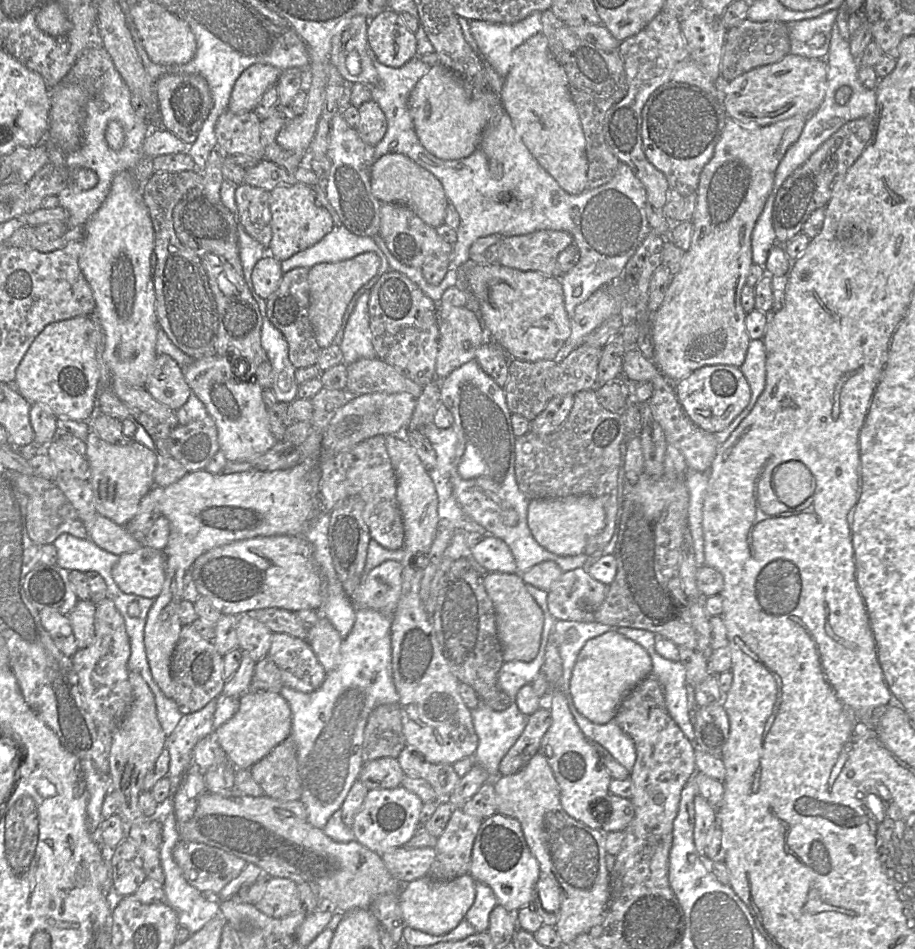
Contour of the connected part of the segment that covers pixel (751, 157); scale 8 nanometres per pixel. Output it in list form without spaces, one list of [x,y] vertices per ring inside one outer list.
[[[796,115],[767,126],[745,126],[727,116],[724,130],[714,148],[712,157],[706,163],[700,173],[699,183],[696,191],[696,206],[691,220],[692,236],[690,247],[687,251],[685,251],[682,257],[680,270],[672,277],[661,306],[655,313],[650,315],[650,330],[653,346],[652,362],[656,365],[659,371],[668,378],[668,380],[672,380],[674,382],[679,381],[682,378],[688,376],[694,370],[705,365],[727,364],[740,367],[744,362],[750,338],[745,326],[746,312],[741,305],[741,290],[745,285],[749,269],[753,264],[751,247],[752,231],[756,220],[761,214],[766,200],[772,191],[776,169],[787,149],[798,139],[806,119],[807,118],[804,116]]]

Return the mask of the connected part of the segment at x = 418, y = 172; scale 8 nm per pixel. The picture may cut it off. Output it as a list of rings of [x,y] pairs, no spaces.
[[[389,153],[375,160],[370,173],[370,186],[372,194],[381,203],[397,203],[407,206],[428,226],[436,228],[444,224],[449,201],[442,184],[431,172],[408,157]]]

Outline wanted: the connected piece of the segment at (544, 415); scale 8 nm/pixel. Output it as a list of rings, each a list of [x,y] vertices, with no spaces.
[[[574,395],[552,397],[545,409],[531,422],[531,431],[537,435],[548,435],[556,431],[566,420],[574,403]]]

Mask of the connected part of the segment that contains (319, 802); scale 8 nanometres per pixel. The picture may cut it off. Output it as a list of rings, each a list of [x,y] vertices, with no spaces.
[[[356,609],[355,623],[353,625],[353,628],[351,629],[347,637],[342,640],[340,646],[340,663],[334,670],[326,674],[325,680],[323,681],[322,685],[317,690],[309,693],[300,692],[287,686],[282,686],[279,691],[283,698],[288,702],[292,714],[290,737],[293,739],[296,745],[298,771],[302,787],[302,792],[299,800],[306,808],[307,819],[309,823],[316,828],[322,829],[326,825],[328,819],[332,816],[332,814],[336,810],[341,808],[341,805],[344,802],[351,786],[359,778],[360,770],[364,763],[361,757],[364,728],[369,714],[375,707],[379,705],[398,704],[399,695],[396,691],[392,676],[391,625],[392,617],[390,616],[387,616],[373,609]]]

